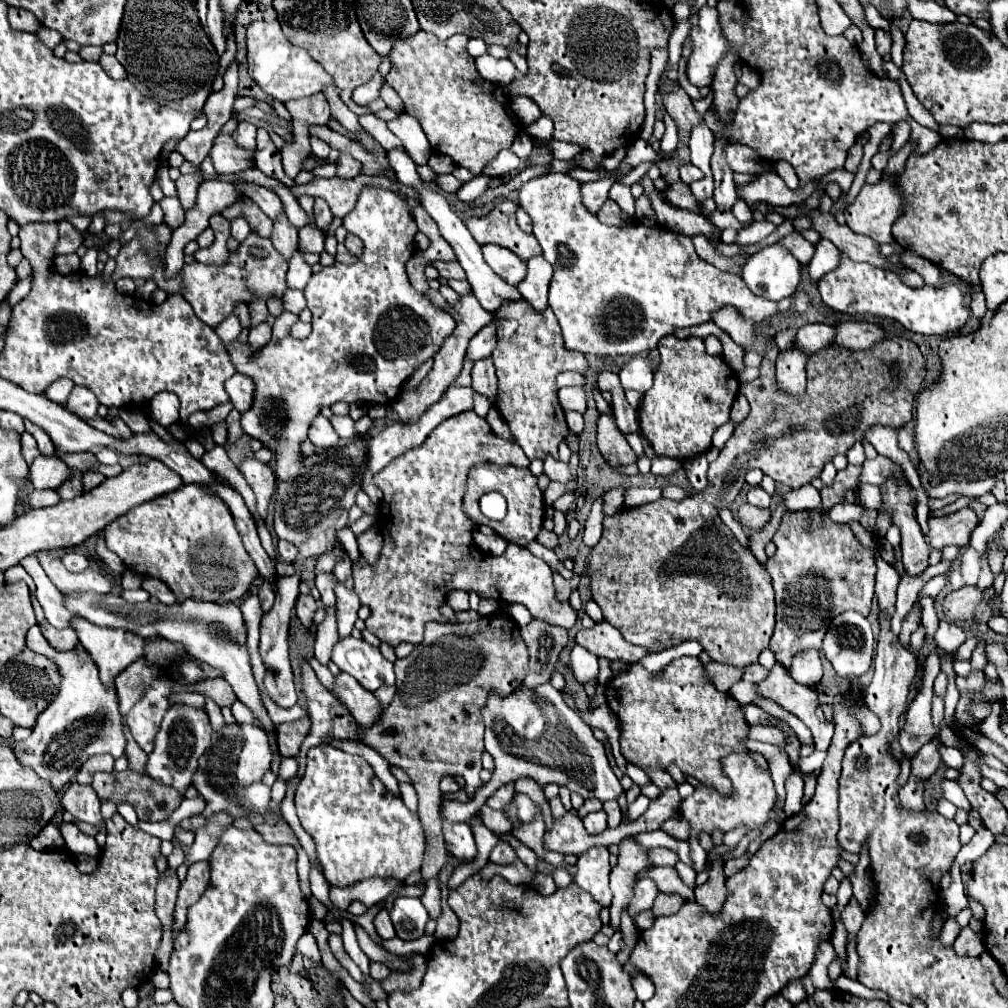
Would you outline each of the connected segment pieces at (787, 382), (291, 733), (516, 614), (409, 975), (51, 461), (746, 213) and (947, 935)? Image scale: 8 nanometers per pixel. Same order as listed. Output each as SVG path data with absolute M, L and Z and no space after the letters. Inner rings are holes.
M787 349L779 353L777 357L777 385L783 393L791 397L803 397L805 395L805 361L807 355L803 355L799 349Z
M301 719L295 723L281 723L277 725L277 745L281 757L295 757L299 753L299 747L309 733L309 719Z
M508 604L508 612L519 627L528 625L532 620L529 610L521 604Z
M413 955L411 957L411 971L391 971L389 976L380 982L382 988L386 993L393 993L397 989L403 989L403 991L411 991L411 989L417 989L421 979L423 979L423 973L425 973L425 957L423 955Z
M37 457L29 467L29 481L35 489L57 489L71 469L59 457Z
M737 199L737 203L733 205L733 211L731 211L737 219L741 219L741 223L745 223L747 219L751 219L751 211L749 211L749 205L743 201L743 199Z
M949 916L945 921L941 932L940 941L944 946L952 946L955 939L958 937L961 929L957 924L954 916Z

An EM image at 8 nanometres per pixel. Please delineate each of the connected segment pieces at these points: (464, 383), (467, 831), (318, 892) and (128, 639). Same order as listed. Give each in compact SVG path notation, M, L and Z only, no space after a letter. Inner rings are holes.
M465 359L465 363L463 363L463 369L461 369L459 377L453 381L453 385L455 385L455 387L469 387L469 385L471 385L471 367L473 367L473 363Z
M443 823L443 835L447 849L461 863L473 863L477 857L477 847L469 823Z
M311 863L311 873L309 873L309 879L311 879L311 893L313 897L317 897L321 903L327 905L329 911L337 911L337 907L329 901L327 893L329 893L329 883L323 879L323 875L317 871L317 867Z
M81 617L73 621L73 629L77 631L83 647L91 653L101 671L101 679L107 685L113 683L117 673L143 657L145 641L133 633L127 633L123 629L97 627L83 621Z

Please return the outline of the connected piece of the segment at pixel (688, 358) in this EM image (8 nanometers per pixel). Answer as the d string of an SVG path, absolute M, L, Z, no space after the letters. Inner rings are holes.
M663 337L663 341L659 341L659 353L661 363L655 371L655 383L645 393L643 403L637 409L639 423L657 455L689 459L691 455L705 453L711 447L711 435L715 433L715 429L729 421L729 413L739 391L739 377L725 363L723 355L709 355L705 351L701 337L687 337L683 341L677 337Z

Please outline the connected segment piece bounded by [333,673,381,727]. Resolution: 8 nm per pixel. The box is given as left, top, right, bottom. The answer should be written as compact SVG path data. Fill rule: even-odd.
M339 673L333 681L333 695L347 707L359 727L371 725L381 715L379 701L373 693L363 689L351 675Z

